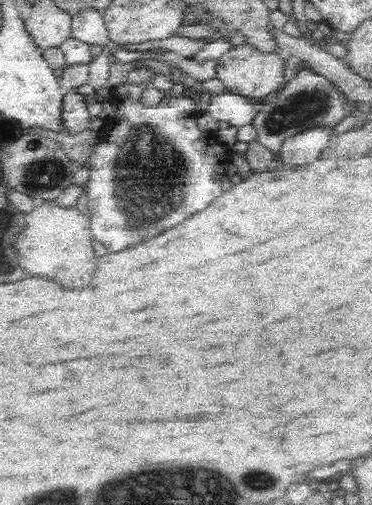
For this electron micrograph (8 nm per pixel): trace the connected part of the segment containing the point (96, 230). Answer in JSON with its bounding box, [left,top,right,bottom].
[83,49,232,252]

